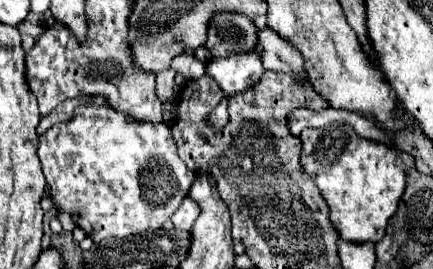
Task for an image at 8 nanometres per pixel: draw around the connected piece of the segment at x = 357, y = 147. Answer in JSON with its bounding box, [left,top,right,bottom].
[299,126,413,242]

